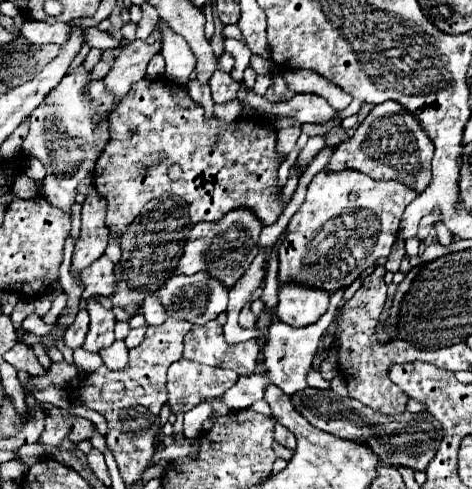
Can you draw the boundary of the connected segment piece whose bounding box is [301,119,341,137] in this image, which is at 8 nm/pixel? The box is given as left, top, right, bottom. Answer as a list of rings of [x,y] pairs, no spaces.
[[[333,119],[323,125],[305,123],[305,124],[301,125],[301,131],[303,131],[303,133],[307,133],[307,135],[309,135],[309,137],[315,137],[315,135],[326,134],[327,131],[330,131],[331,129],[339,126],[340,124],[341,124],[341,121],[339,121],[337,119]]]

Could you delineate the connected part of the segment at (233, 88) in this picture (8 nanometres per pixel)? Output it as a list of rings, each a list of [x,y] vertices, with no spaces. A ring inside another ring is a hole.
[[[217,67],[217,71],[213,73],[211,81],[211,97],[215,101],[215,105],[225,105],[231,101],[237,101],[237,93],[239,93],[239,83],[231,79],[229,73],[221,71],[221,67]]]

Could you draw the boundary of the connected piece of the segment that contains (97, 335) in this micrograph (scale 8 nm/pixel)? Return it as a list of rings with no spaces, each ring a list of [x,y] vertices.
[[[95,299],[87,301],[87,311],[89,311],[89,317],[91,317],[91,325],[89,325],[89,333],[87,333],[81,349],[97,353],[97,351],[109,347],[115,341],[115,337],[113,337],[115,321],[113,321],[111,309],[101,307]]]

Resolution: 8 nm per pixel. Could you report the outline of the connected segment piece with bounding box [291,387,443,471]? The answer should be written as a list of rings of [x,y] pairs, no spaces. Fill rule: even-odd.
[[[307,387],[303,391],[297,391],[295,395],[291,395],[291,403],[295,405],[295,411],[305,417],[313,427],[327,431],[335,437],[341,439],[353,439],[353,441],[361,441],[361,439],[369,439],[369,445],[373,447],[375,453],[379,453],[381,463],[383,465],[405,465],[413,471],[425,471],[429,461],[435,457],[435,451],[443,439],[443,427],[441,423],[421,411],[421,413],[401,413],[401,415],[383,415],[377,413],[365,405],[361,405],[359,401],[353,401],[351,397],[339,397],[337,393],[333,393],[331,389],[313,389]]]

